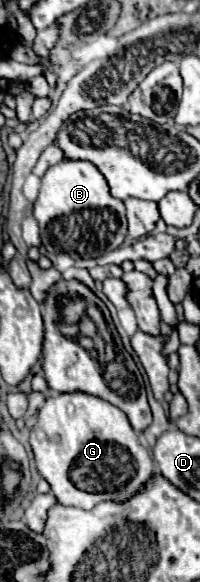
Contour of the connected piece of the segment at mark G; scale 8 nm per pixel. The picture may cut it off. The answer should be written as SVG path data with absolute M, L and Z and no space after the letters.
M84 392L50 396L32 428L30 444L38 472L64 506L92 510L102 500L128 500L154 476L152 456L138 444L126 414Z

